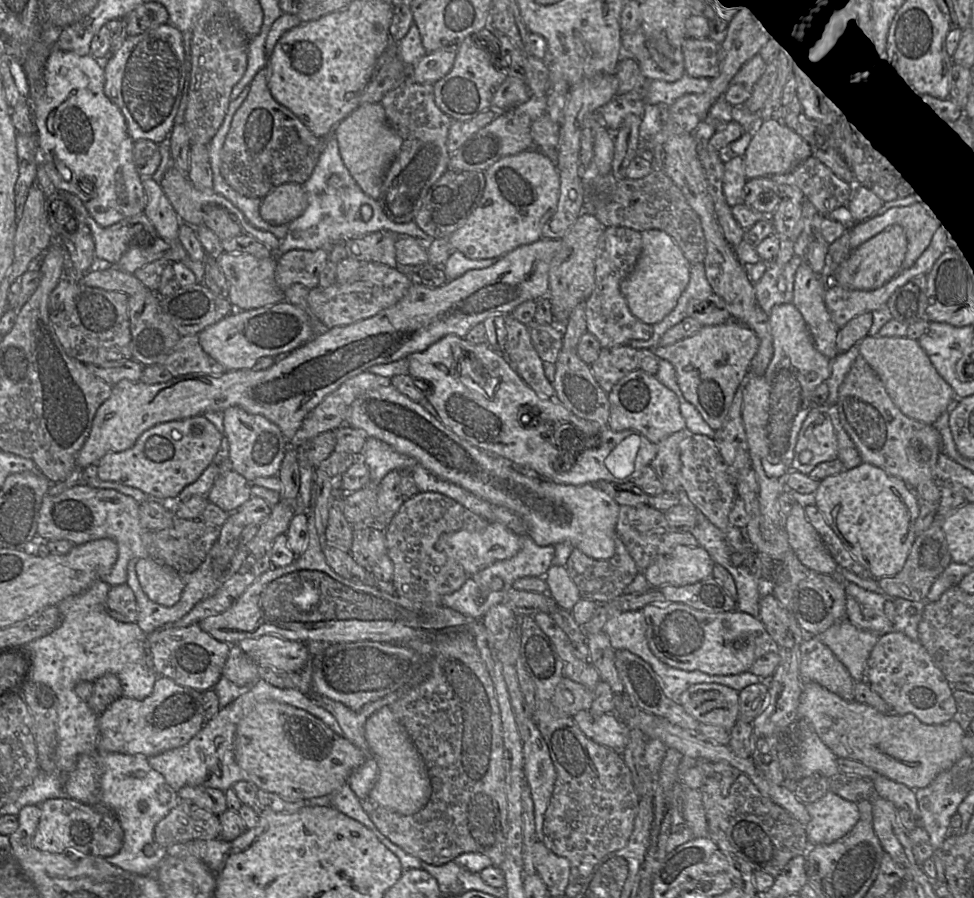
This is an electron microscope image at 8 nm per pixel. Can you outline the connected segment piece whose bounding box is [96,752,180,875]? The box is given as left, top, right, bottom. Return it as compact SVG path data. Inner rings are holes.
M97 753L98 765L111 766L115 769L111 777L99 774L99 789L107 792L101 798L101 792L98 793L98 802L110 809L118 818L122 830L124 831L123 845L120 851L105 859L125 871L139 875L154 875L157 865L162 858L161 847L154 841L153 832L156 824L161 821L168 813L176 807L180 798L165 780L164 776L154 770L148 762L148 757L143 755L130 755L122 753ZM165 788L171 793L170 801L162 804L158 800L158 789ZM146 801L148 810L142 812L139 810L139 802Z

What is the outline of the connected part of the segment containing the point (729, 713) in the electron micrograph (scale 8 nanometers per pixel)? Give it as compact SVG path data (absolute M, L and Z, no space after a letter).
M717 683L694 684L680 696L687 714L702 724L731 729L739 717L739 692Z

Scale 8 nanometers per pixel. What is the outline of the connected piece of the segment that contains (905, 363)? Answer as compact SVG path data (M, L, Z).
M867 335L858 343L858 347L859 353L878 375L889 397L904 415L926 424L933 424L943 412L950 410L955 403L956 397L952 387L934 368L917 340L907 336Z

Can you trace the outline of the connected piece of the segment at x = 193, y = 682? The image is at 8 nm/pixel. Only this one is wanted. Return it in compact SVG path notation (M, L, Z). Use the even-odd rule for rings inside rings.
M199 624L184 628L164 627L148 635L147 653L159 677L167 677L183 687L199 692L213 689L222 677L231 645L218 641L203 631Z

